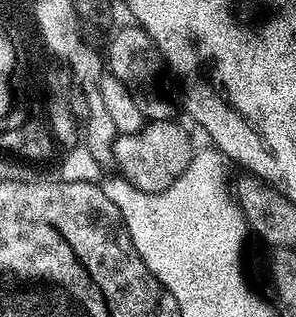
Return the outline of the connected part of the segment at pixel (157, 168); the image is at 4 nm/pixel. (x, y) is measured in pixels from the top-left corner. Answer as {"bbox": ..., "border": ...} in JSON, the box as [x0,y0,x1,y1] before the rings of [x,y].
{"bbox":[113,119,195,193],"border":[[[164,119],[158,123],[146,122],[139,133],[118,135],[113,143],[113,159],[121,169],[120,178],[126,179],[132,187],[143,193],[165,191],[187,169],[193,159],[195,146],[189,135],[177,124],[177,121]]]}

